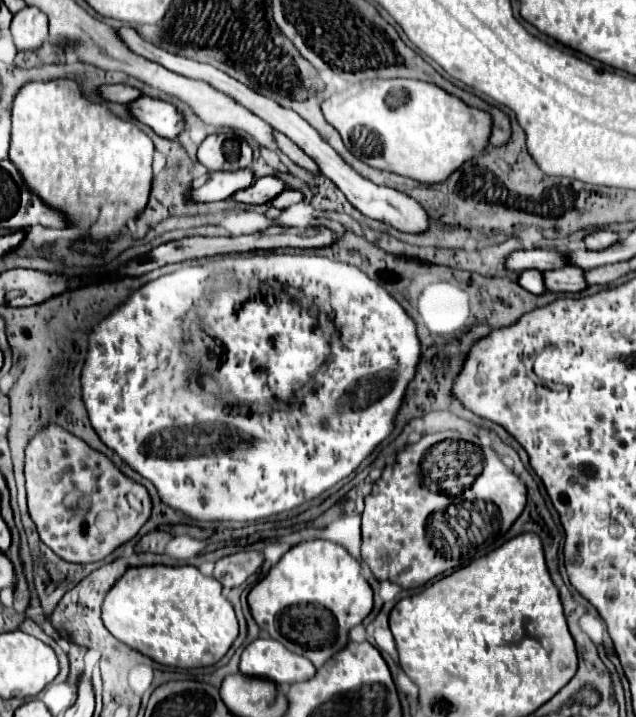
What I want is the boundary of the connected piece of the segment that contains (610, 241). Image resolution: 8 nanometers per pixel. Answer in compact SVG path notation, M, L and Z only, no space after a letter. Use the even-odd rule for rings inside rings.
M599 230L599 232L593 232L585 238L585 244L589 250L605 250L609 246L613 246L615 242L619 240L619 234L617 232L611 232L611 230Z

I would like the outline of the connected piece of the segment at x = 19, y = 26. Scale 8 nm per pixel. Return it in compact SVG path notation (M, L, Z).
M25 6L13 16L11 34L17 50L37 50L47 38L47 16L37 6Z

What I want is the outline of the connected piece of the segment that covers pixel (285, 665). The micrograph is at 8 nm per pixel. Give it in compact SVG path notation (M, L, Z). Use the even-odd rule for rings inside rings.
M257 638L243 654L239 670L245 676L273 680L275 684L295 684L311 680L317 672L309 658L293 654L273 638Z

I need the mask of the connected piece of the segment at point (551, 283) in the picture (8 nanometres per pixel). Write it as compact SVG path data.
M567 266L565 270L551 270L545 272L545 280L551 292L581 292L587 288L585 280L585 270Z

